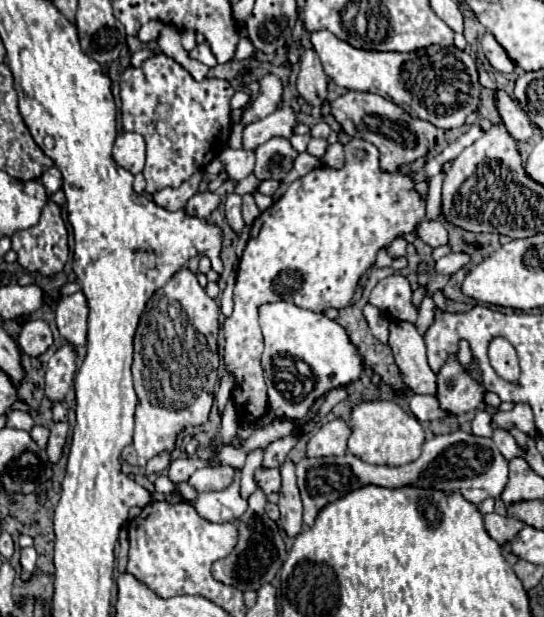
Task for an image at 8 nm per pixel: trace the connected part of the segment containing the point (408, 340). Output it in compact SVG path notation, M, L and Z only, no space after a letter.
M390 323L388 345L396 359L398 369L404 375L404 383L414 393L436 393L436 375L426 361L426 345L416 325L412 323Z

